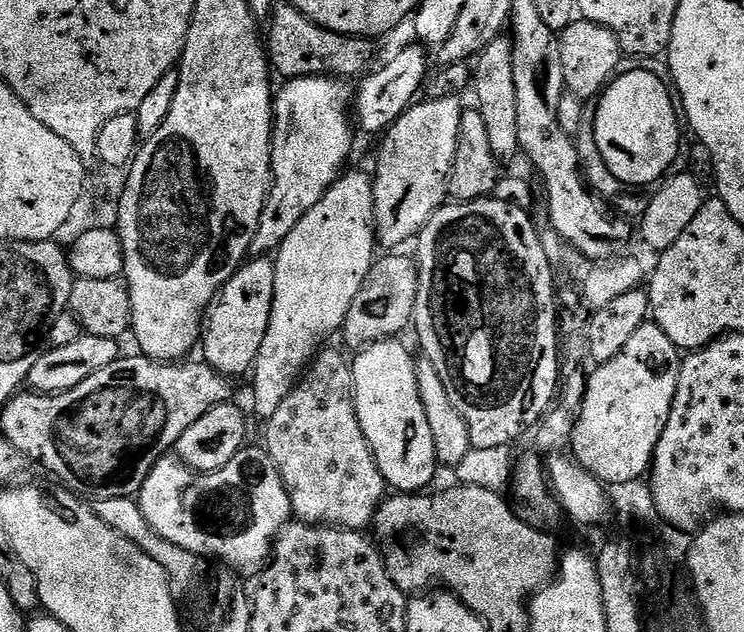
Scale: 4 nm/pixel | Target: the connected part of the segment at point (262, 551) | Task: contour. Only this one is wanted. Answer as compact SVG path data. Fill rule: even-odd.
M245 446L241 448L240 452L234 454L234 458L230 458L230 462L226 462L226 466L222 466L222 470L218 470L217 472L193 472L192 469L186 467L175 455L169 454L163 456L154 466L152 473L146 478L146 482L138 494L138 503L142 514L146 518L146 522L150 522L152 529L162 538L166 538L166 542L174 542L174 546L182 546L182 550L190 550L195 556L201 558L213 556L214 559L221 560L224 564L229 564L233 568L231 569L233 573L239 574L238 572L241 572L244 576L253 575L252 577L264 571L280 533L284 531L286 525L294 516L288 491L278 474L276 463L263 447L251 448L251 446Z

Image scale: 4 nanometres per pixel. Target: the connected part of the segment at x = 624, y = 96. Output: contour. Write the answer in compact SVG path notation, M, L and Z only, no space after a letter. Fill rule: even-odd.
M634 70L633 73L613 79L595 105L598 150L602 150L606 166L610 166L610 174L614 174L614 178L618 178L624 184L652 185L651 183L671 166L680 150L682 120L678 115L677 101L670 88L668 93L668 88L669 85L654 74L646 70Z

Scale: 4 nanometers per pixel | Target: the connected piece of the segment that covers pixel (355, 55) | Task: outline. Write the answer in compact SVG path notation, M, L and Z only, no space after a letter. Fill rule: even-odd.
M277 2L266 27L266 51L271 67L284 75L285 81L300 76L331 76L333 78L363 77L369 71L373 41L358 36L343 36L315 24L303 16L290 2Z

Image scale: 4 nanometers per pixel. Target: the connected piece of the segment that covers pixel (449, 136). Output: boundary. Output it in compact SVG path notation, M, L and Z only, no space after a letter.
M447 96L441 100L421 99L403 109L391 128L383 133L384 145L381 146L380 157L376 160L372 189L376 203L376 238L383 247L384 244L388 247L385 249L399 249L396 248L399 244L419 237L429 218L445 203L448 196L448 179L454 166L454 154L460 141L462 114L466 111L465 105L460 105L460 102L455 96Z

